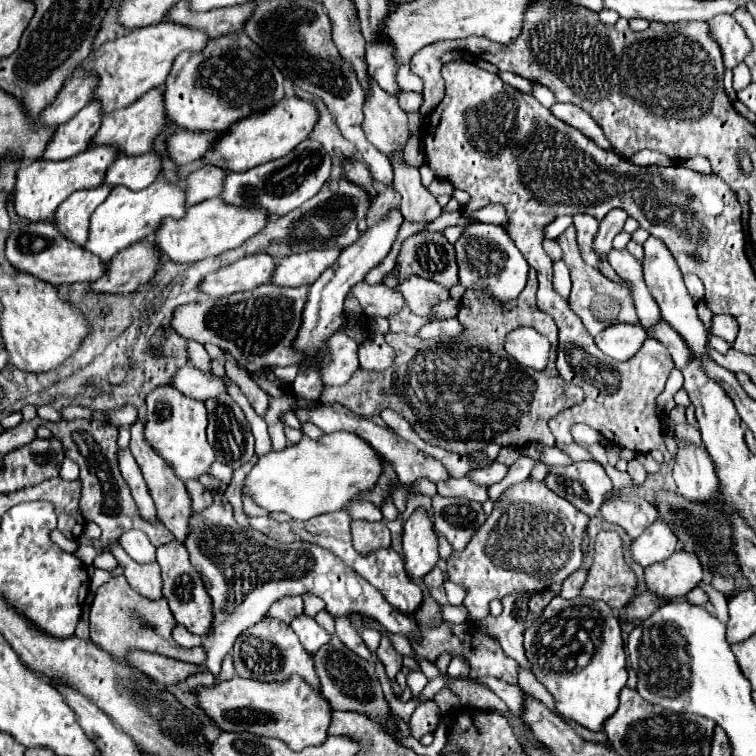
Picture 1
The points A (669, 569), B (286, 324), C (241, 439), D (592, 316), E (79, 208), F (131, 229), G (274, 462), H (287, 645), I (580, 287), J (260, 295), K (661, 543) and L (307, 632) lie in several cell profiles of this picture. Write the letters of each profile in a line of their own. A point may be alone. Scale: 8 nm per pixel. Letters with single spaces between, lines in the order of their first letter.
A
B J
C
D I
E
F
G
H
K
L

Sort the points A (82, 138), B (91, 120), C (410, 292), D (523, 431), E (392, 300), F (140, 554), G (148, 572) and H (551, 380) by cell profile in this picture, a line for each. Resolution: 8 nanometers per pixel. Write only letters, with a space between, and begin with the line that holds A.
A B
C
D H
E
F
G

